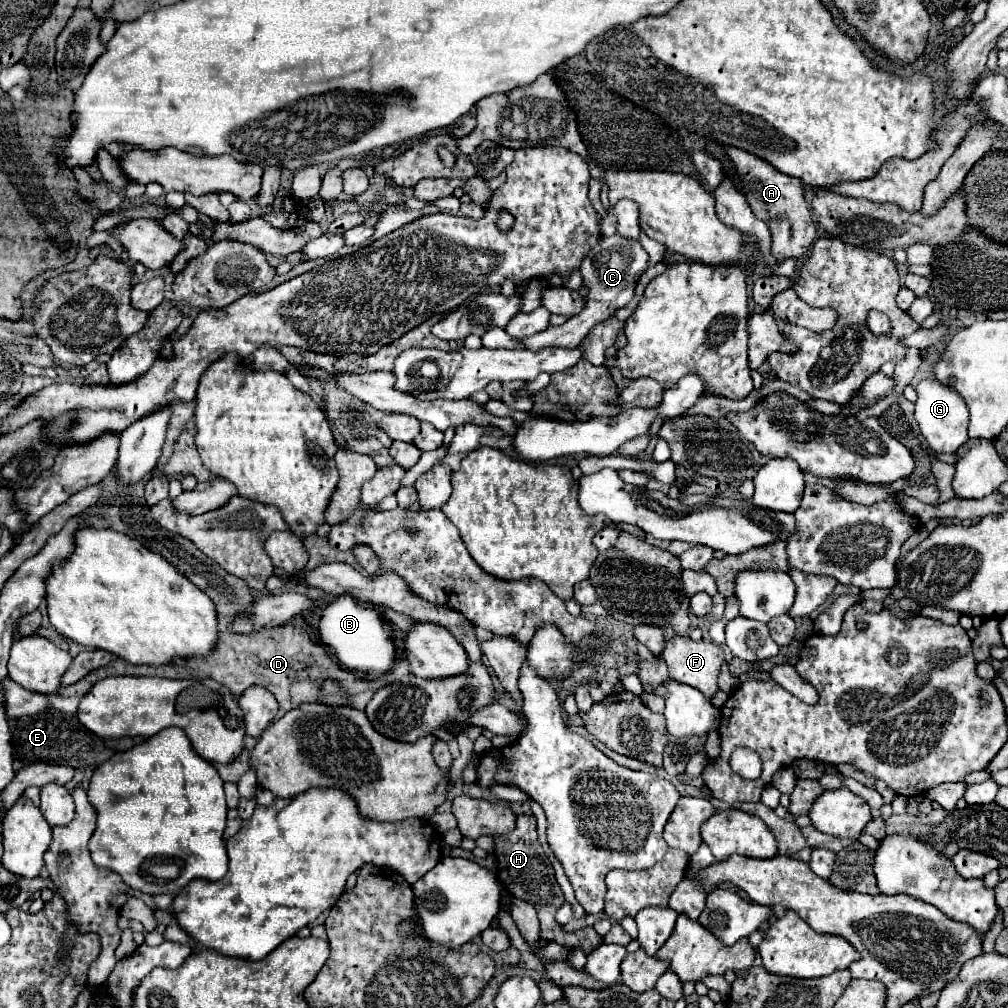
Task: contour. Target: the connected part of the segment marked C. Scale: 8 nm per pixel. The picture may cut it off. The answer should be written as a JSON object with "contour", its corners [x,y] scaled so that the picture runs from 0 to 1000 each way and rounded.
{"contour":[[[609,232],[605,236],[597,236],[583,252],[585,254],[581,254],[577,264],[575,264],[579,284],[583,286],[583,300],[581,300],[579,310],[565,315],[558,323],[546,323],[542,327],[534,329],[534,331],[516,335],[516,339],[518,339],[518,343],[522,347],[534,349],[534,347],[538,347],[542,343],[544,345],[563,345],[563,347],[567,347],[567,345],[571,345],[575,341],[575,337],[591,321],[597,321],[603,315],[607,315],[613,306],[619,306],[629,296],[631,280],[639,272],[639,268],[643,266],[643,250],[637,246],[637,242],[633,238],[623,238],[623,236],[615,234],[615,232]]]}

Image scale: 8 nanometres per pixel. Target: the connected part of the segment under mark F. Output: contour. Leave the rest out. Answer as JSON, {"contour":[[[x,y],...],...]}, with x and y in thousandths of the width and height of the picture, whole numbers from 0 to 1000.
{"contour":[[[669,631],[667,635],[661,637],[661,643],[657,647],[657,653],[659,657],[663,659],[663,665],[665,665],[665,673],[675,677],[675,679],[683,679],[687,683],[692,683],[702,694],[710,688],[712,685],[712,667],[714,667],[714,661],[718,659],[718,645],[716,641],[704,637],[704,635],[685,635],[681,631]]]}

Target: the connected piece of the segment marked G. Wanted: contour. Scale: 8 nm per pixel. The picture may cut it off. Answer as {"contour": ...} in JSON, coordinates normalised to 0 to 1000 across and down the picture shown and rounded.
{"contour":[[[927,375],[913,377],[909,383],[911,397],[909,397],[909,419],[921,442],[931,450],[946,450],[958,437],[960,437],[960,405],[956,397],[942,385],[931,381]]]}

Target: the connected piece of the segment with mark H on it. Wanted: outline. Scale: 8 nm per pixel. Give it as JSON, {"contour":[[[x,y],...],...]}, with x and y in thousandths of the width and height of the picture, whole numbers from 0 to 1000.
{"contour":[[[516,808],[512,810],[512,821],[506,827],[498,827],[498,829],[490,829],[492,835],[492,855],[494,855],[494,873],[502,877],[504,885],[510,887],[512,891],[526,895],[532,905],[534,905],[534,913],[536,913],[536,933],[540,935],[554,935],[565,942],[569,940],[577,940],[579,946],[585,946],[591,938],[595,938],[599,935],[599,931],[587,921],[579,921],[573,925],[560,925],[558,917],[552,915],[550,907],[552,903],[558,899],[560,893],[560,885],[556,881],[556,877],[550,871],[550,861],[544,853],[544,849],[540,847],[538,839],[534,835],[528,835],[526,829],[532,829],[532,813],[526,808]]]}

